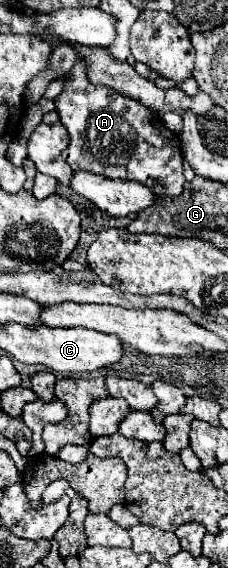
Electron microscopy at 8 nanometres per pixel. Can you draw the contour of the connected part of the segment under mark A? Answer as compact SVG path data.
M80 60L74 65L76 76L69 73L70 80L65 83L64 90L56 100L56 110L60 114L60 122L66 126L70 134L70 144L62 152L62 158L70 164L72 170L86 170L92 174L100 174L104 178L122 178L136 180L148 186L156 196L180 196L184 192L184 174L182 174L182 150L180 138L174 132L168 132L164 122L156 112L150 112L144 104L130 100L118 92L110 92L110 88L100 88L90 84L86 76L86 64Z

